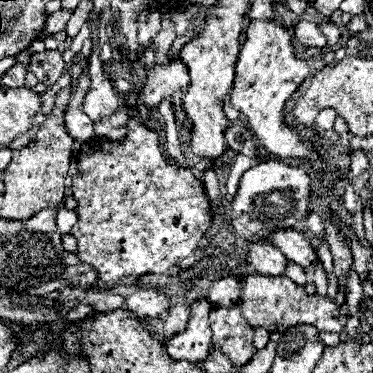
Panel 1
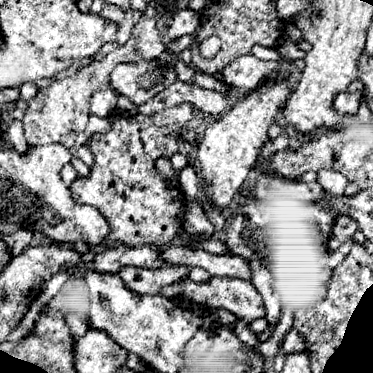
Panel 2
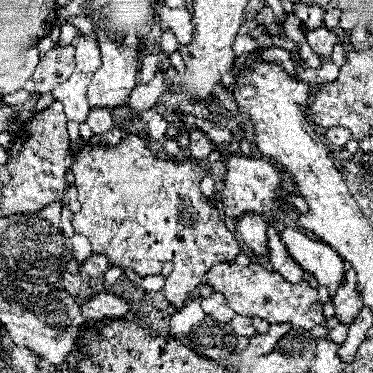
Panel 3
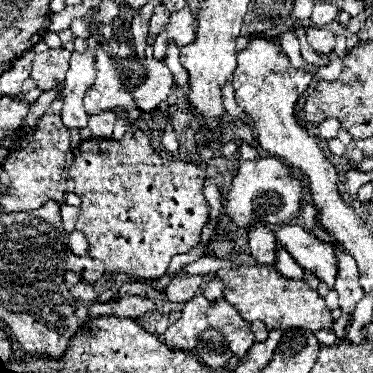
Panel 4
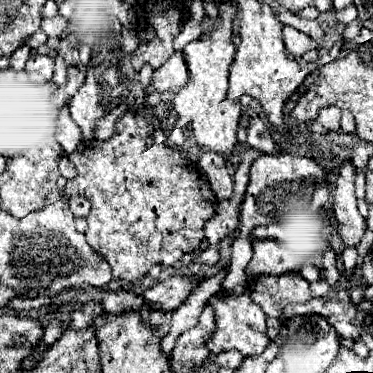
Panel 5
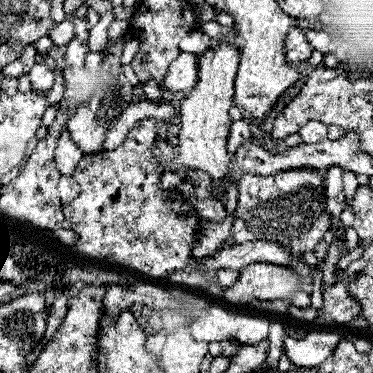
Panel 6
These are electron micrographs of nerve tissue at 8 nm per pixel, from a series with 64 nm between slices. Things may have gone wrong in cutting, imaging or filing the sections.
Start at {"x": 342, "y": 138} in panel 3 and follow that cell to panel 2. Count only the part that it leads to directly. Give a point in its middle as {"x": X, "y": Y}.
{"x": 331, "y": 181}

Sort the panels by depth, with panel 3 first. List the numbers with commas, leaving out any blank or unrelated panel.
3, 4, 1, 5, 6, 2

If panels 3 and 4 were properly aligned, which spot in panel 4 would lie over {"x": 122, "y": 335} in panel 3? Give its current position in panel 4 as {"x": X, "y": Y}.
{"x": 125, "y": 336}

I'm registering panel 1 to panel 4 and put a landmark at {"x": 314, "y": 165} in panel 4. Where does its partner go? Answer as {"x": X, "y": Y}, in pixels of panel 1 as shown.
{"x": 314, "y": 162}

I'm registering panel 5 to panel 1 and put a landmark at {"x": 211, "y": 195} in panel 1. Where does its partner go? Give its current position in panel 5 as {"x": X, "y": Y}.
{"x": 217, "y": 184}

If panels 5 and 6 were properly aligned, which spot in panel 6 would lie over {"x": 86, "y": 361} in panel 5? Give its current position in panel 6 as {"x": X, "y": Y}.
{"x": 82, "y": 353}

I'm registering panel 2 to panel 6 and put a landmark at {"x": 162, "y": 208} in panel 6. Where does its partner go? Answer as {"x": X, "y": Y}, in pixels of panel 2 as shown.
{"x": 166, "y": 185}

